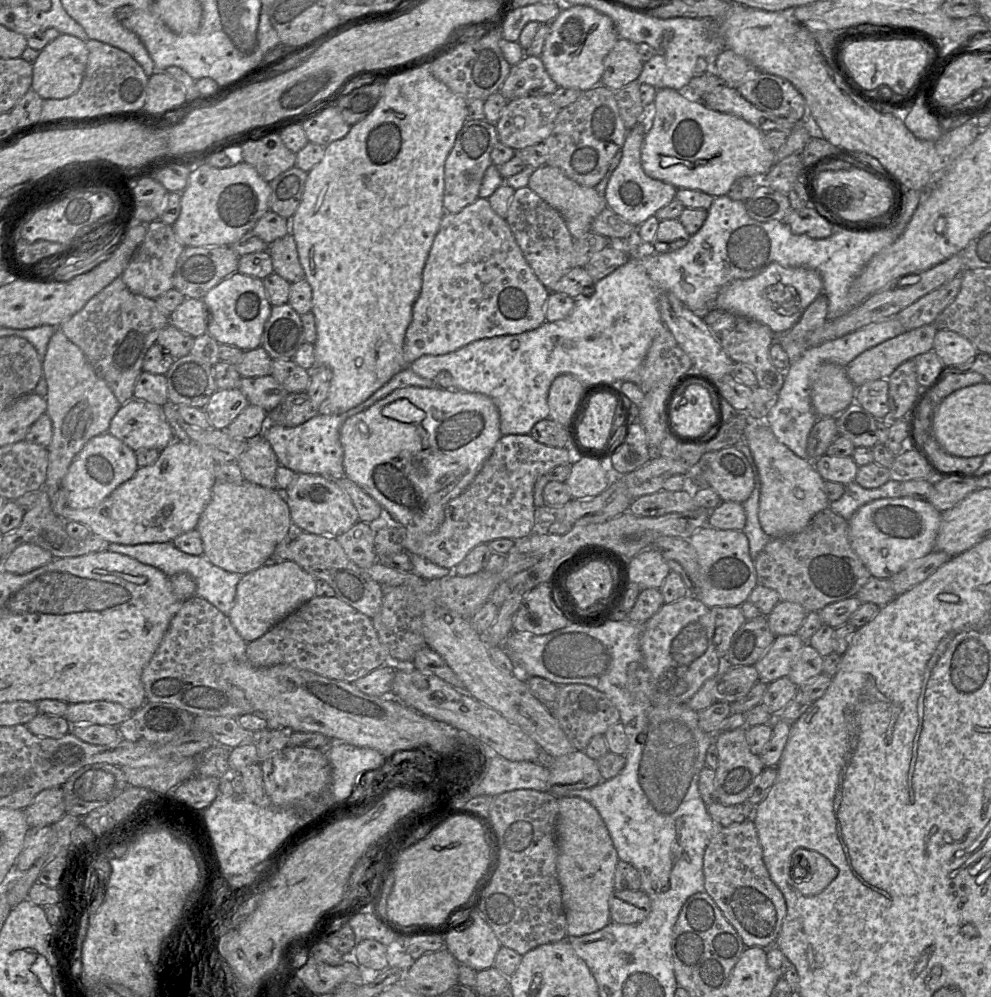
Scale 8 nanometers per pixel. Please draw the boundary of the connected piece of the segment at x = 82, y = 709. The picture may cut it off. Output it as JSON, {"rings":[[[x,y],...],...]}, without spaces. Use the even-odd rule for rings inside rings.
{"rings":[[[92,701],[68,704],[64,717],[72,726],[97,724],[118,727],[134,712],[119,703]]]}

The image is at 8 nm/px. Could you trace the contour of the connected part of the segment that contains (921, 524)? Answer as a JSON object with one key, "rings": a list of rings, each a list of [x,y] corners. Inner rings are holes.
{"rings":[[[908,497],[881,498],[861,506],[849,520],[849,536],[853,550],[871,576],[890,578],[911,561],[935,548],[941,512],[927,500]]]}

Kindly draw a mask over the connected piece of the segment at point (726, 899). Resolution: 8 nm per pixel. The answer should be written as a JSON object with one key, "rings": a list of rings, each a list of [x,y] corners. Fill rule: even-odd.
{"rings":[[[752,819],[719,830],[704,853],[704,887],[747,947],[772,948],[787,913],[786,901],[771,880]]]}

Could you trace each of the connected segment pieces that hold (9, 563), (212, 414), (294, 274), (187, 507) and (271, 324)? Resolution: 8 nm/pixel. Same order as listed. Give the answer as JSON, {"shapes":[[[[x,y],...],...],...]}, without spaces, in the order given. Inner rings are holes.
{"shapes":[[[[23,543],[3,559],[1,568],[4,571],[21,575],[40,568],[53,559],[49,551],[33,543]]],[[[239,388],[218,389],[203,410],[211,427],[224,431],[248,405]]],[[[289,233],[268,246],[273,270],[289,283],[305,279],[305,272],[300,264],[294,237]]],[[[174,440],[160,452],[155,463],[139,467],[132,478],[117,487],[99,505],[88,509],[65,506],[61,518],[84,524],[91,533],[109,543],[172,542],[179,535],[196,530],[217,482],[215,466],[218,464],[200,445]]],[[[289,304],[272,306],[271,313],[265,322],[261,347],[274,359],[291,359],[305,342],[303,325],[299,315]]]]}

